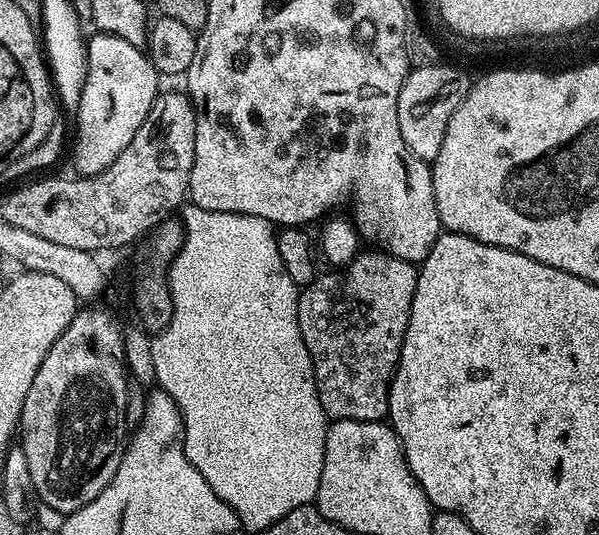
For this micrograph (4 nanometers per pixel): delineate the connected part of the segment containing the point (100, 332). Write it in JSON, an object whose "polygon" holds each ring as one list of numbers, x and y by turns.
{"polygon":[[97,306,78,310,59,341,51,345,47,357,43,357,43,365,35,373,31,389,27,389,21,410,19,446,27,453,37,498,44,506,66,513,79,510,103,493,111,477,115,477,115,469,119,469,121,452,127,443,125,414,131,379,124,361,125,336,122,328,117,328,112,313]]}

